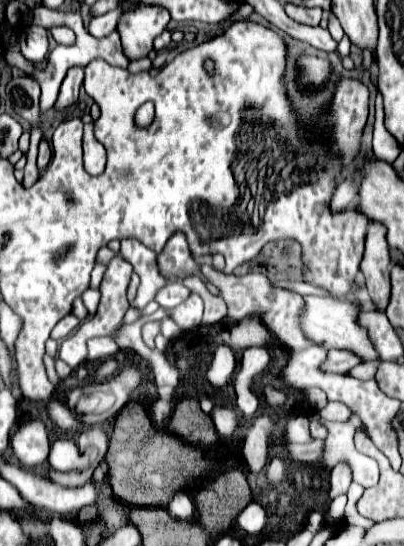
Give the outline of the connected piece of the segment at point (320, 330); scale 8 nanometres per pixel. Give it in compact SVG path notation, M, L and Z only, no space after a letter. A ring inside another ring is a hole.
M307 295L305 297L305 315L301 319L301 325L303 325L305 335L311 341L321 343L325 349L347 349L347 351L353 351L355 355L359 355L363 361L373 361L379 355L373 349L371 341L367 339L367 333L355 323L357 313L359 313L359 309L349 301L337 301L337 299L329 299L329 297Z

